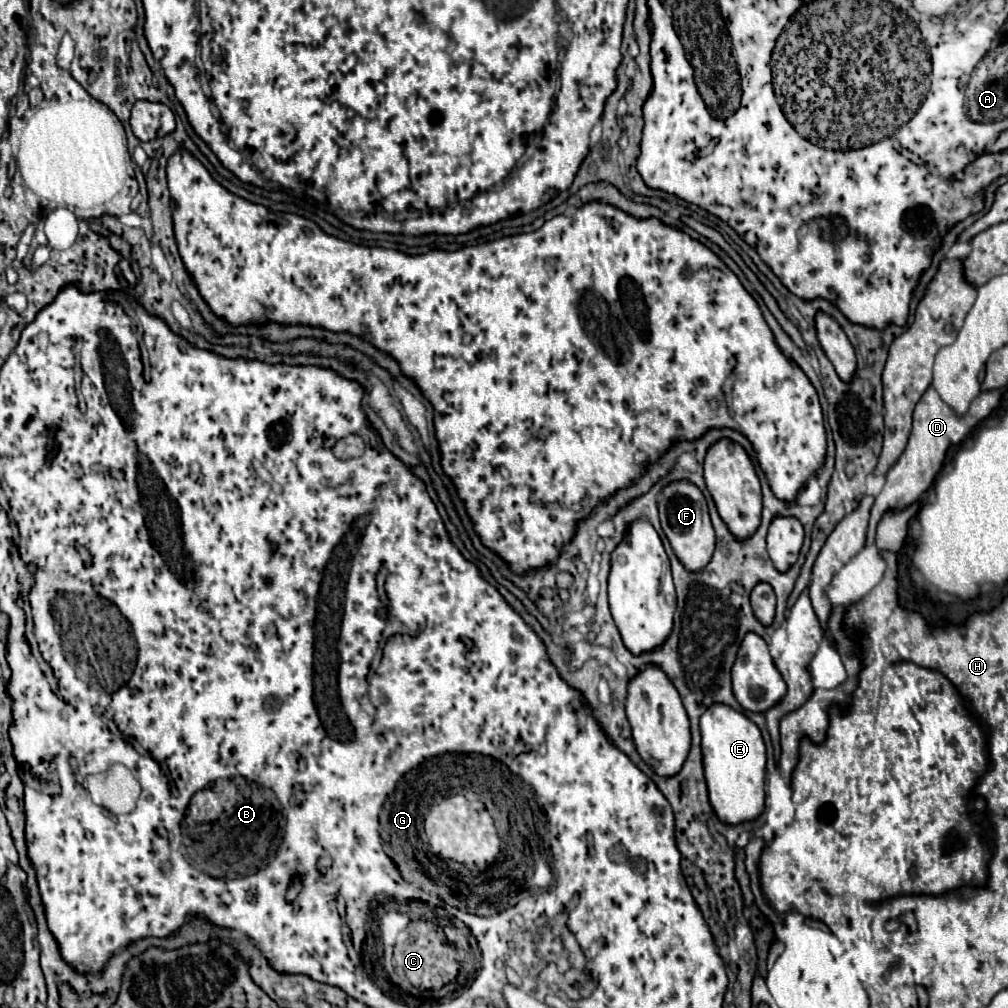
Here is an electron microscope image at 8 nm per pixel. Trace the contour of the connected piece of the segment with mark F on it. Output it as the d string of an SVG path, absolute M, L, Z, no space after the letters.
M687 480L671 482L669 486L665 486L665 490L661 492L661 498L657 498L657 502L659 502L661 528L669 540L675 556L679 558L679 562L689 572L703 570L715 552L715 532L713 532L713 526L709 520L705 498L699 492L699 488Z

